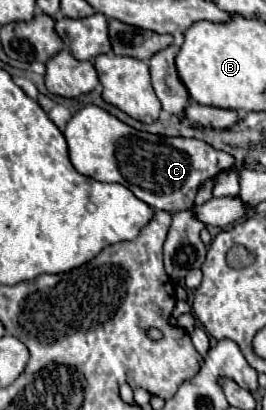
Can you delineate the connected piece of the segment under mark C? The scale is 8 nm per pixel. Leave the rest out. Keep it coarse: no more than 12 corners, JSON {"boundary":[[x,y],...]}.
{"boundary":[[95,104],[63,134],[77,172],[171,214],[235,166]]}

